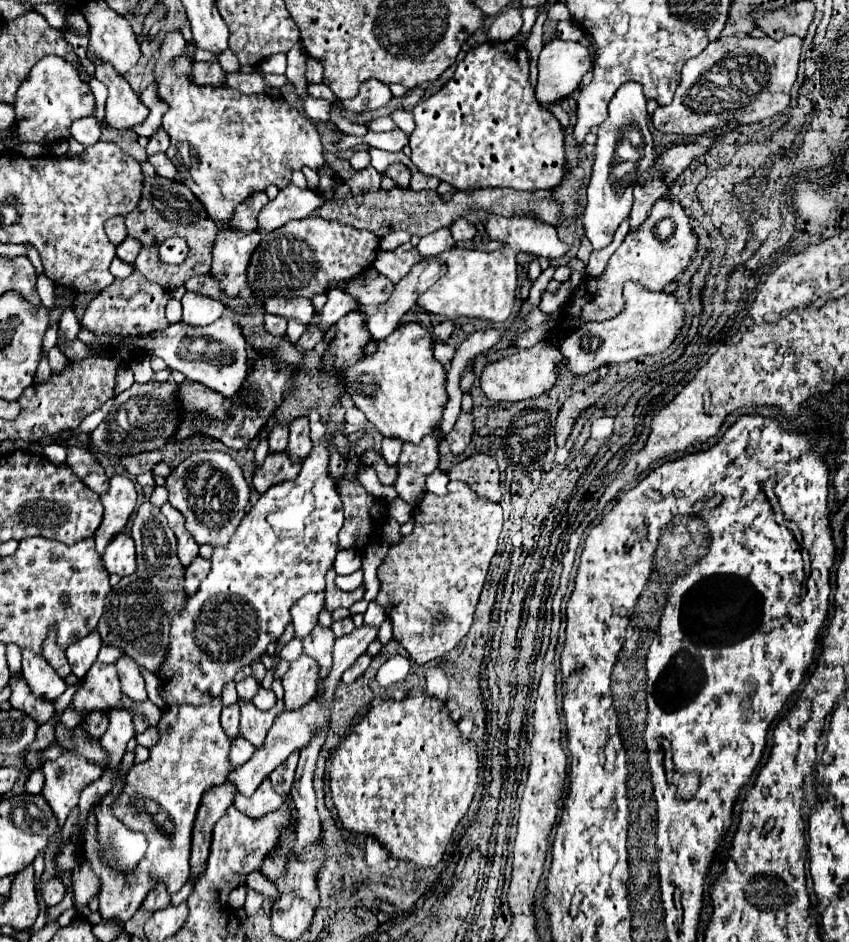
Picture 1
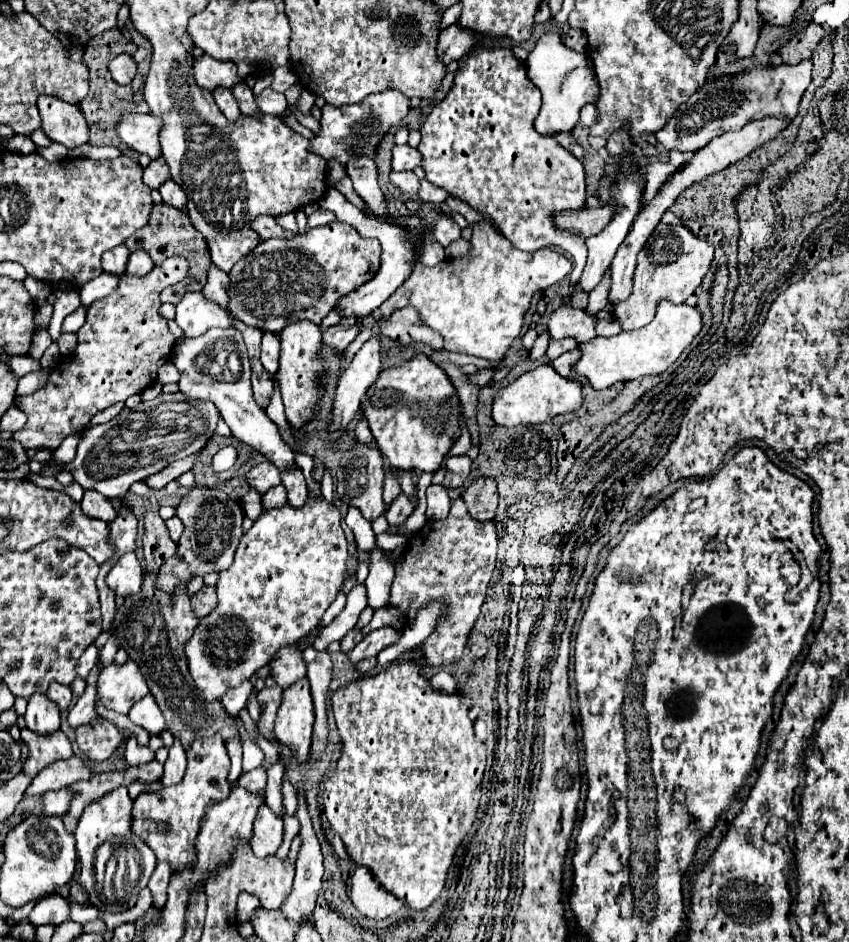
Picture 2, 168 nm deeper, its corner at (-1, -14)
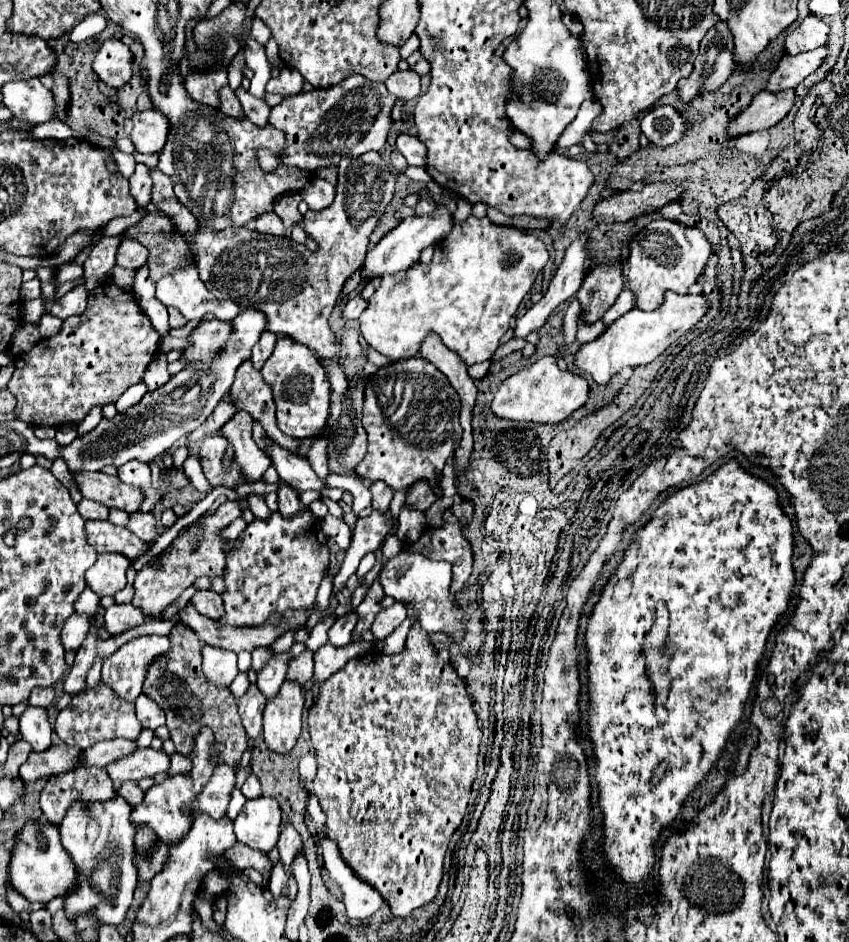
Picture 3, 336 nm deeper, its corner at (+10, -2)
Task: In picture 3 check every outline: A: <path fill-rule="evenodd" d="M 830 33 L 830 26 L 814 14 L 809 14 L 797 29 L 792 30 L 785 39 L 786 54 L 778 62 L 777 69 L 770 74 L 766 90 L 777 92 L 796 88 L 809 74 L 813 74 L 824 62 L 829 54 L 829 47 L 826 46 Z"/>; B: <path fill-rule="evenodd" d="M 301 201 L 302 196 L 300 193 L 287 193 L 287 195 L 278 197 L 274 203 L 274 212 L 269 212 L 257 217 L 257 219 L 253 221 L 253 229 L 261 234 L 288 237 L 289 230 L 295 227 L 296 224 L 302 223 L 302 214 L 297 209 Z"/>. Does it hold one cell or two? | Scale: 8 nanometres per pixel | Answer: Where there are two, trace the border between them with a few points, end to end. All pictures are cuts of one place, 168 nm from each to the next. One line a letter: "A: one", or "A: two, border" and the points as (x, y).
A: two, border (825, 46), (819, 46), (796, 54), (786, 54)
B: two, border (274, 210), (274, 213), (288, 230)

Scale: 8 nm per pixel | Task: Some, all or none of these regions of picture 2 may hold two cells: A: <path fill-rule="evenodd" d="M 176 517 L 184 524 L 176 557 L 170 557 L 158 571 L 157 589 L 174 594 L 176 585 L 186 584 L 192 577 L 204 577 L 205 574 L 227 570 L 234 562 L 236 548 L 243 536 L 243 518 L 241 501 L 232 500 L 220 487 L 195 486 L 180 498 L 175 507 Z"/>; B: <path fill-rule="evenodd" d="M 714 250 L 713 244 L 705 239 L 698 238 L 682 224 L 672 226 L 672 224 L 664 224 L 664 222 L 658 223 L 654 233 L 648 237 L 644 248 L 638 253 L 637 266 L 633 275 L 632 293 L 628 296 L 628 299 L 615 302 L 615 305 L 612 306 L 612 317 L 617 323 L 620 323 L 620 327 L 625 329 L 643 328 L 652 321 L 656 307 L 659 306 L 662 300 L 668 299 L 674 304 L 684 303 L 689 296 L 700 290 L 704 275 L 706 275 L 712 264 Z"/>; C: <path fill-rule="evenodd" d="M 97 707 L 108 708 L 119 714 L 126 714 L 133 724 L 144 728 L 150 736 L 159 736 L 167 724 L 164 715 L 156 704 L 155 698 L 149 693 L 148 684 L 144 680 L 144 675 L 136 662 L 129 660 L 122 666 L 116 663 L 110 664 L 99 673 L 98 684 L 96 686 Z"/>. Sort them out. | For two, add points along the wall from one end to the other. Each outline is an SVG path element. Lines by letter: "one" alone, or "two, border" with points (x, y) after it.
A: one
B: one
C: two, border (149, 693), (136, 701), (127, 711), (127, 714)

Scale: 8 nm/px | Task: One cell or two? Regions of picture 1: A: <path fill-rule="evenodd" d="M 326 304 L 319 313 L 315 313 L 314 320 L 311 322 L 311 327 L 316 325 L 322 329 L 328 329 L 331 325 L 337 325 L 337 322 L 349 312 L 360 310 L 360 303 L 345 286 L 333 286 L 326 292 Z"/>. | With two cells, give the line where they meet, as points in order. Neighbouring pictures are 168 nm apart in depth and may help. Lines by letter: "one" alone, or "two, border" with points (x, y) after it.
A: one

